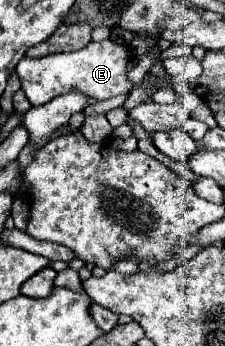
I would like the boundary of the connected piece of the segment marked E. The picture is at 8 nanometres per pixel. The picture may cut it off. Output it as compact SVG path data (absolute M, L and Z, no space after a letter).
M111 40L89 42L85 48L77 52L61 52L43 58L23 58L17 64L17 76L21 80L21 90L25 92L31 106L43 106L51 98L65 94L67 90L85 90L91 98L107 100L119 94L127 94L131 90L131 82L127 80L127 62L131 54L127 46L113 44Z

